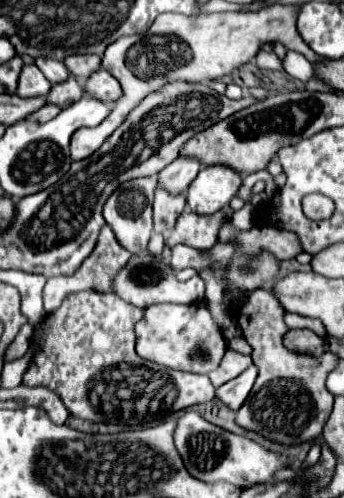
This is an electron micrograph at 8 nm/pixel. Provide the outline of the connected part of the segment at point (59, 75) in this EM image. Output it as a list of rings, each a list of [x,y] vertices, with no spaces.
[[[37,58],[35,64],[43,70],[43,74],[51,80],[51,84],[59,84],[65,82],[69,76],[69,70],[65,66],[65,62],[61,60],[53,60],[53,58]]]

